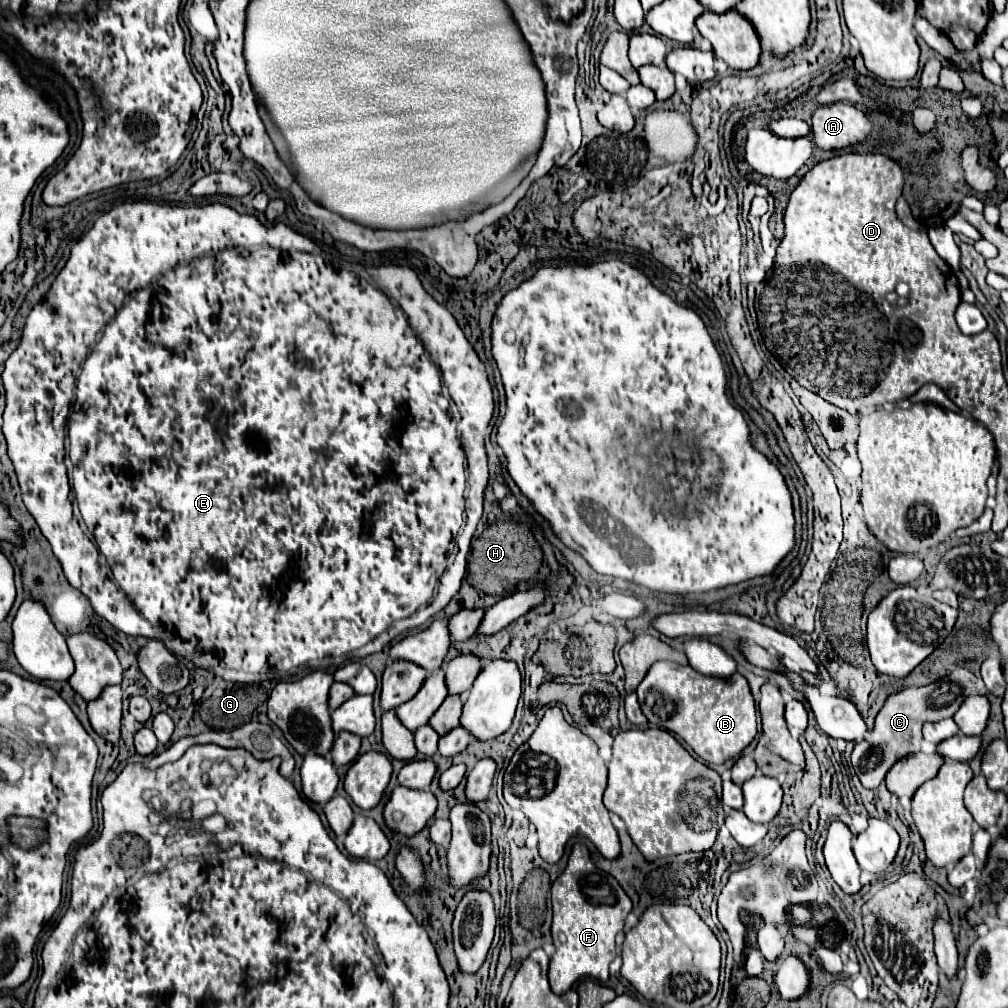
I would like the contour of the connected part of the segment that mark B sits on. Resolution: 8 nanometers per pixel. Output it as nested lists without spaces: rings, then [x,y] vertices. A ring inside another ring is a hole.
[[[655,662],[637,688],[639,704],[649,724],[681,736],[709,764],[723,764],[741,754],[757,734],[757,710],[747,680],[735,672],[729,678],[707,678],[691,666]]]

